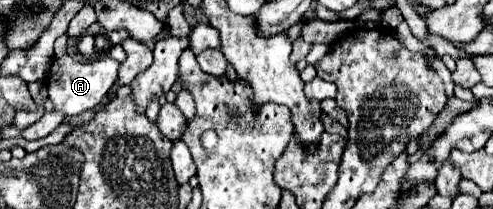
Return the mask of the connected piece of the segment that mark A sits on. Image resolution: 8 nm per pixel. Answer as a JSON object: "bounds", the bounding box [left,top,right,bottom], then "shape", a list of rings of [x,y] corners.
{"bounds":[46,55,120,117],"shape":[[[70,55],[54,59],[47,76],[47,78],[53,79],[46,79],[48,99],[54,103],[54,109],[64,113],[66,117],[78,115],[86,109],[94,109],[102,101],[102,97],[108,93],[108,89],[114,85],[114,81],[118,77],[118,65],[120,63],[110,57],[90,61],[90,63],[78,63]]]}

